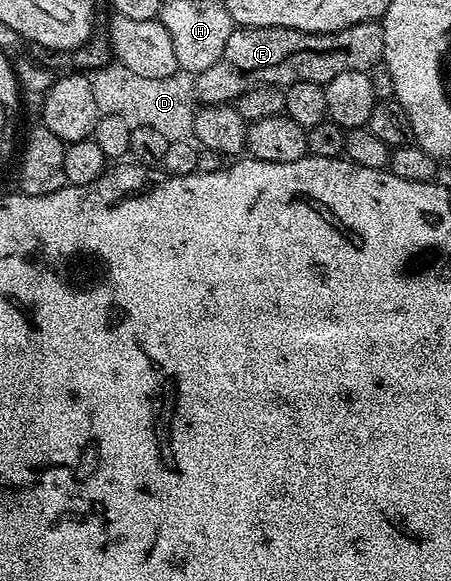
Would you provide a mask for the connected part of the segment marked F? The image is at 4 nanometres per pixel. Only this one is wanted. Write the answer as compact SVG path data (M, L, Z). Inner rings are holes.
M368 20L338 32L300 32L294 28L234 27L219 62L196 73L198 98L202 105L236 102L247 90L260 84L329 84L331 78L347 70L368 72L382 63L383 29L376 20Z

